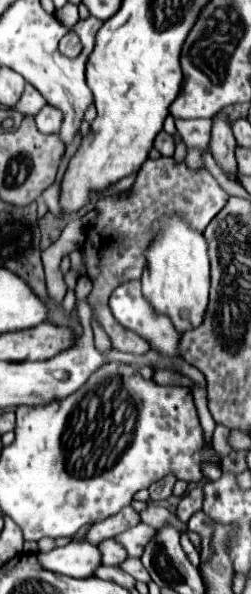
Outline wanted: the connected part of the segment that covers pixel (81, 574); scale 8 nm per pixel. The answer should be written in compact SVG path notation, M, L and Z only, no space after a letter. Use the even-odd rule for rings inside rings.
M70 542L52 552L40 552L38 558L46 570L72 578L90 578L96 568L102 566L102 554L98 546L90 542Z

